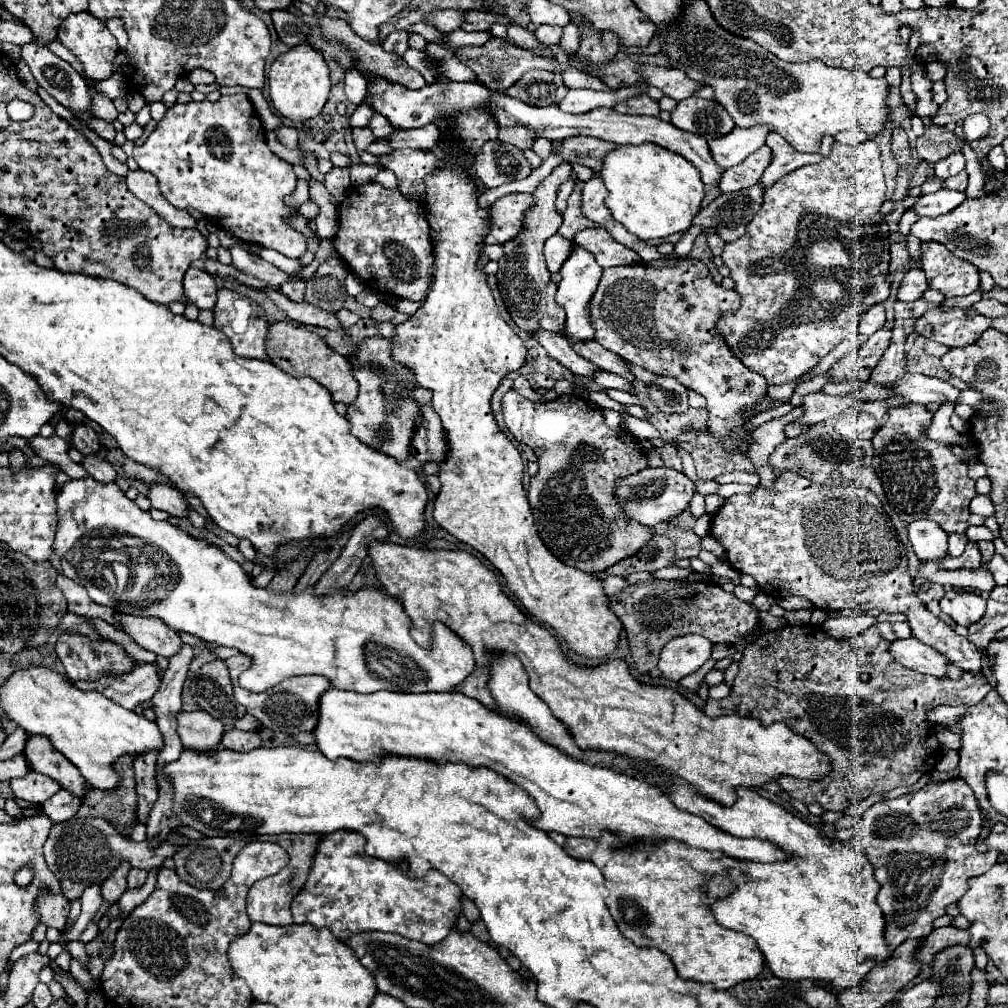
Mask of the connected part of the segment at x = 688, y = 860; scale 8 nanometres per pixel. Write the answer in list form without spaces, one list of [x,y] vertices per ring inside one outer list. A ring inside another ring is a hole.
[[[605,833],[605,839],[601,843],[589,841],[589,839],[569,839],[565,851],[581,861],[593,861],[607,883],[615,883],[617,889],[607,897],[607,907],[617,921],[617,927],[621,933],[631,939],[639,947],[655,947],[663,951],[675,965],[677,975],[681,979],[691,979],[699,983],[711,983],[713,989],[729,989],[741,981],[755,979],[765,965],[765,957],[759,951],[753,937],[731,931],[721,927],[711,913],[711,905],[717,899],[727,897],[737,887],[745,883],[743,875],[743,863],[739,859],[727,857],[725,853],[709,853],[703,849],[691,849],[685,843],[677,841],[663,841],[661,845],[645,843],[645,845],[633,845],[633,847],[619,847],[613,849],[613,835]]]

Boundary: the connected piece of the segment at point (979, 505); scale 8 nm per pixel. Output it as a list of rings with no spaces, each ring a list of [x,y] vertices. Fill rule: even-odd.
[[[975,495],[975,499],[971,501],[971,513],[979,513],[979,515],[983,515],[983,517],[995,515],[993,501],[991,501],[987,495]]]

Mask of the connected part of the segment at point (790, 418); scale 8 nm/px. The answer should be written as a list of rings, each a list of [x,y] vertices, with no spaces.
[[[797,407],[790,413],[783,415],[783,417],[777,417],[777,419],[771,419],[771,421],[763,423],[761,427],[757,427],[751,433],[747,453],[749,453],[753,465],[759,473],[759,479],[761,479],[763,487],[771,487],[775,483],[775,471],[767,465],[767,457],[775,451],[777,445],[781,445],[785,441],[783,427],[797,420],[802,414],[803,407]]]

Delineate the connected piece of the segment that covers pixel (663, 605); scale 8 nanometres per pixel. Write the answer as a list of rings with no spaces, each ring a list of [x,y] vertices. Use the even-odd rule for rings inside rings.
[[[653,581],[629,585],[619,595],[611,597],[611,609],[621,619],[633,661],[639,673],[649,673],[657,667],[661,649],[675,637],[697,633],[711,643],[739,643],[747,633],[757,629],[757,609],[753,603],[739,601],[733,593],[723,591],[709,581],[681,583],[681,581]]]

